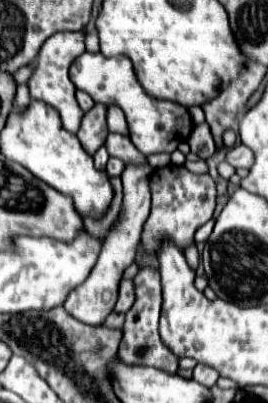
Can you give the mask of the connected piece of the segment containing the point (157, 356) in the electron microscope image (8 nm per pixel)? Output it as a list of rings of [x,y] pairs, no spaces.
[[[139,267],[139,273],[133,277],[135,281],[135,303],[125,313],[125,325],[123,325],[123,339],[117,351],[117,359],[125,365],[143,365],[143,367],[155,367],[165,373],[177,373],[179,371],[179,359],[171,349],[167,349],[159,337],[159,311],[161,311],[161,283],[159,283],[159,271],[155,267]]]

